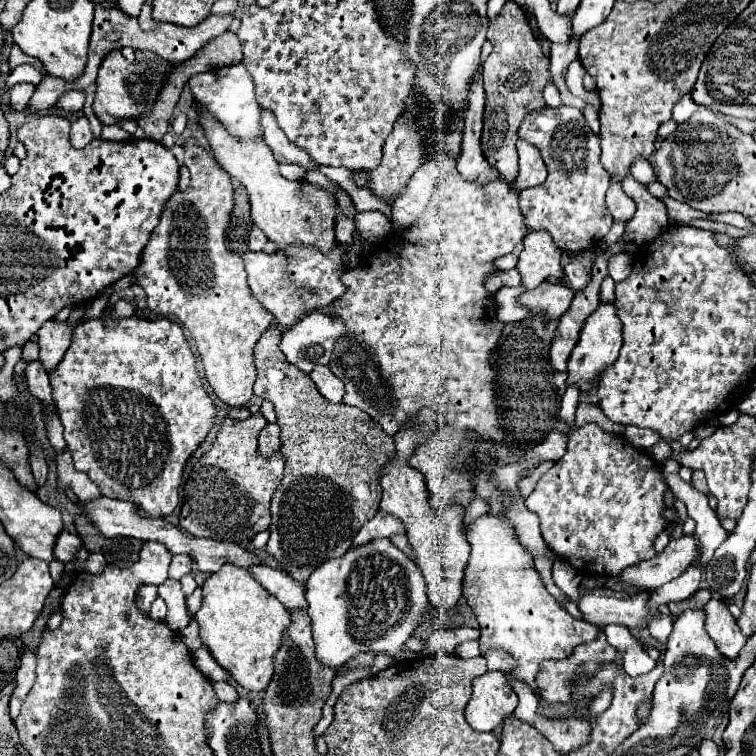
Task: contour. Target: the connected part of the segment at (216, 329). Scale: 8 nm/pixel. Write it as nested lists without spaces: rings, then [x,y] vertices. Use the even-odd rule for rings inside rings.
[[[193,140],[185,144],[185,166],[191,172],[191,184],[167,202],[159,226],[143,250],[143,262],[135,268],[135,284],[147,292],[153,314],[173,316],[193,336],[217,398],[229,406],[245,406],[255,384],[253,346],[273,316],[251,294],[241,256],[225,246],[225,230],[233,210],[231,178]]]

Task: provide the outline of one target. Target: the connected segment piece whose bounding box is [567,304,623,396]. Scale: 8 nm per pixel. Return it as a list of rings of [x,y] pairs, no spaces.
[[[599,304],[597,312],[593,312],[593,316],[589,316],[589,320],[585,322],[585,326],[581,330],[581,338],[579,338],[577,346],[573,348],[573,354],[569,358],[567,386],[575,384],[579,388],[579,394],[587,396],[593,388],[593,380],[599,378],[601,372],[617,360],[621,340],[623,340],[621,338],[621,322],[617,320],[615,306],[613,304]]]

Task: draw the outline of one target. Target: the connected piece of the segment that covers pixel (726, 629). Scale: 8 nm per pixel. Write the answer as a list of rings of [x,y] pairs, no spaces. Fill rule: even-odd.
[[[712,598],[707,602],[705,614],[707,614],[705,630],[707,630],[709,638],[715,642],[717,650],[729,660],[737,658],[741,648],[745,646],[747,638],[737,628],[737,622],[729,614],[729,608],[725,604],[721,604],[720,599]]]

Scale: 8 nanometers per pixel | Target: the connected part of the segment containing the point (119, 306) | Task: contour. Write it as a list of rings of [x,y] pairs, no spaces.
[[[119,300],[113,304],[113,312],[115,312],[115,316],[127,318],[127,316],[135,314],[135,304],[131,300]]]

